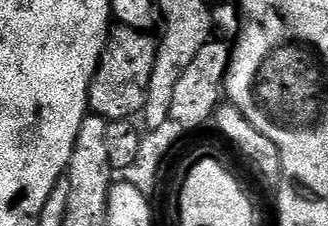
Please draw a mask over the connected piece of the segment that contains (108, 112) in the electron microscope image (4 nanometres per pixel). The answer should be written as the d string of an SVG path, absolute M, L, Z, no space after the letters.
M117 26L108 36L108 43L100 58L100 68L88 90L88 106L91 114L115 121L131 120L144 110L146 93L150 85L150 73L154 73L157 40L146 31Z

